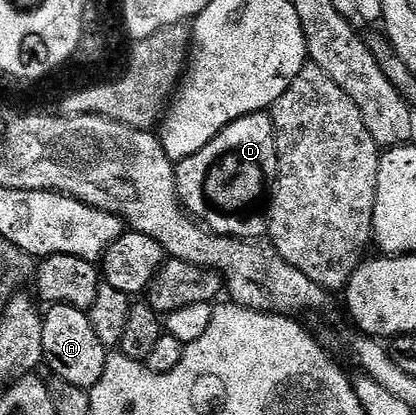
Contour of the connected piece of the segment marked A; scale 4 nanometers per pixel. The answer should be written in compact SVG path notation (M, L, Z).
M55 303L44 312L43 318L44 366L49 366L56 378L71 381L71 385L92 389L105 372L107 348L103 341L99 341L88 314L71 305Z

